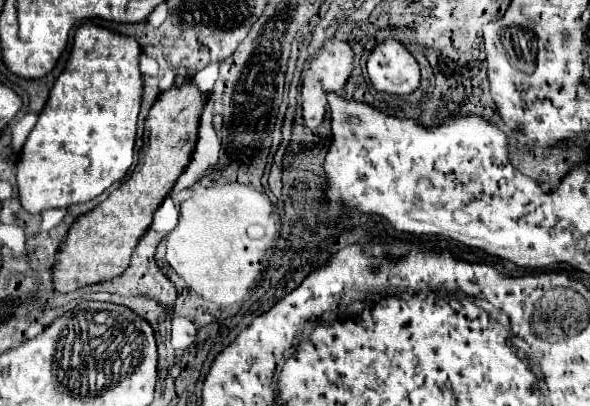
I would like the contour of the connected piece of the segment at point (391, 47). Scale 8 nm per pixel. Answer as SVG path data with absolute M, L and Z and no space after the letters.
M395 38L377 44L367 60L367 74L377 92L409 96L419 88L419 64Z

